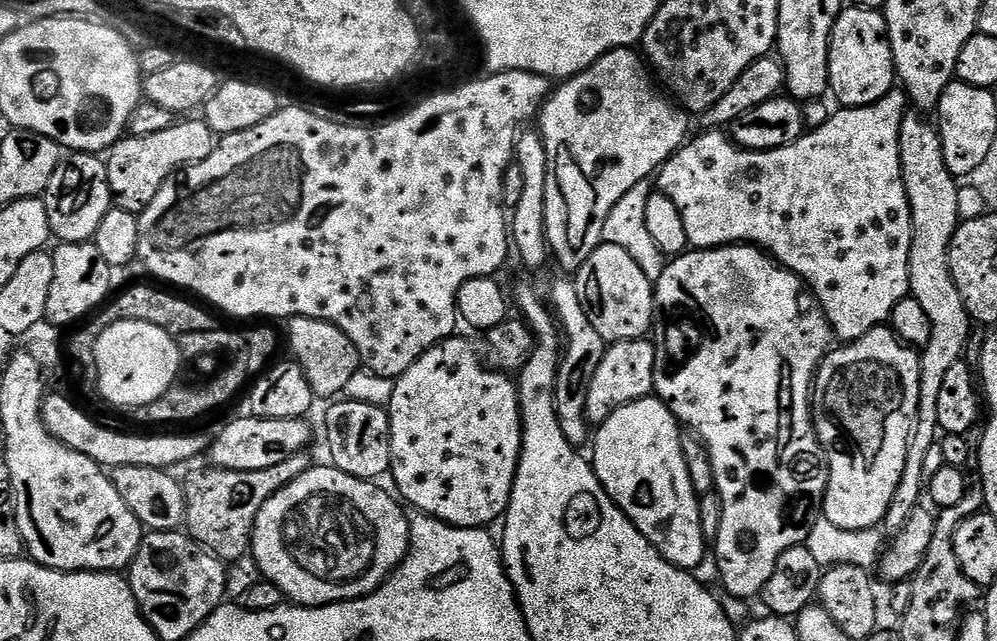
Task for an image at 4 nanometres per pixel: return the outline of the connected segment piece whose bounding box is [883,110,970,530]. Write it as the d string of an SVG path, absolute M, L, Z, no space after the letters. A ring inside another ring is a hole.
M915 110L905 111L902 130L898 134L900 165L906 198L912 219L912 241L910 242L910 262L908 263L908 287L911 299L926 310L930 322L930 338L920 352L920 393L916 423L912 425L912 437L906 450L906 467L902 469L902 479L888 512L884 515L885 529L899 530L910 518L915 508L921 507L926 492L924 463L930 446L938 443L938 394L942 391L942 381L950 366L961 363L968 347L970 317L964 309L962 298L952 281L948 265L948 251L956 227L962 223L958 214L958 190L956 177L950 174L946 158L942 154L940 129L931 119ZM921 496L921 500L920 500Z

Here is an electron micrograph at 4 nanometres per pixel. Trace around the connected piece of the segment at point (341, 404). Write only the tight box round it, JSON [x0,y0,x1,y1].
[324,398,392,481]

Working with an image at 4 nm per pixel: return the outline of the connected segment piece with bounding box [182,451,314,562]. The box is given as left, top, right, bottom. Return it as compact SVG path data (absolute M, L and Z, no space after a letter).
M307 451L299 452L286 458L286 462L278 462L278 466L266 466L266 470L239 472L208 466L205 472L192 472L183 477L187 535L225 562L249 555L258 510L262 510L262 506L275 492L282 490L282 486L294 482L294 478L313 467L314 460L308 455Z

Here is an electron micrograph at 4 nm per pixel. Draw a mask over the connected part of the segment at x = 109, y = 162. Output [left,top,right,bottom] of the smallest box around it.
[104,118,217,217]

